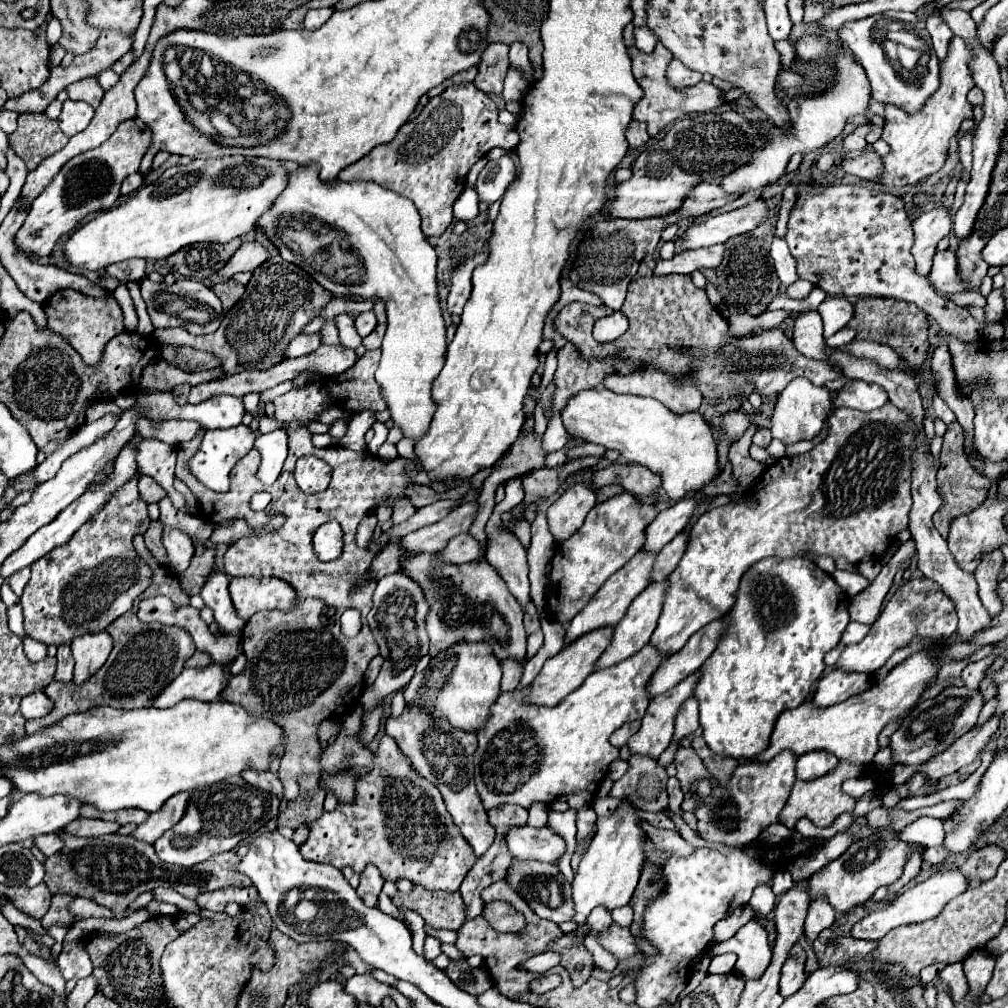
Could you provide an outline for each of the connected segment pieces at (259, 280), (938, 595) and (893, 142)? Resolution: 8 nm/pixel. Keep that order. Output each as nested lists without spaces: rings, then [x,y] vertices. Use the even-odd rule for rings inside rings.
[[[276,255],[254,269],[242,299],[224,315],[222,325],[214,333],[206,337],[194,337],[186,333],[186,329],[156,329],[152,337],[158,343],[188,345],[198,351],[214,353],[220,357],[220,369],[224,371],[224,377],[246,369],[270,369],[284,359],[288,343],[298,333],[302,333],[302,329],[314,317],[318,317],[318,313],[322,313],[330,299],[332,293],[320,287],[320,283],[316,283],[310,273]]]
[[[926,577],[910,579],[904,587],[898,587],[886,607],[882,609],[878,621],[872,625],[870,633],[858,643],[848,645],[836,663],[838,669],[846,671],[864,671],[876,673],[898,649],[904,649],[912,639],[936,639],[936,637],[950,637],[956,633],[958,617],[954,601],[942,591],[942,587]]]
[[[952,37],[948,55],[946,59],[940,61],[940,87],[926,99],[922,109],[914,113],[906,113],[898,105],[886,105],[884,117],[888,123],[884,127],[882,139],[892,147],[892,151],[890,155],[884,157],[884,173],[876,181],[902,187],[906,183],[918,183],[920,179],[942,169],[948,155],[950,139],[956,135],[964,119],[974,117],[972,105],[966,101],[968,91],[974,87],[968,61],[970,61],[970,51],[966,49],[964,41],[960,37]]]

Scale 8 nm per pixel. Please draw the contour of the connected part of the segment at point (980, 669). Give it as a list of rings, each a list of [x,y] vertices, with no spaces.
[[[994,651],[990,657],[986,657],[986,659],[980,659],[980,661],[970,663],[970,665],[962,671],[962,681],[966,683],[966,687],[972,687],[972,689],[978,687],[978,683],[980,683],[980,679],[982,679],[984,671],[986,671],[988,665],[992,663],[992,659],[996,659],[996,651]]]

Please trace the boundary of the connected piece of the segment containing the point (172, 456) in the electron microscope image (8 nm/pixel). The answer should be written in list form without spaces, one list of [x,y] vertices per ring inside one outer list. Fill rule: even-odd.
[[[144,439],[138,449],[138,467],[140,473],[150,475],[158,481],[160,487],[166,489],[176,509],[184,509],[184,497],[174,489],[174,465],[176,465],[176,449],[168,443],[156,439]]]

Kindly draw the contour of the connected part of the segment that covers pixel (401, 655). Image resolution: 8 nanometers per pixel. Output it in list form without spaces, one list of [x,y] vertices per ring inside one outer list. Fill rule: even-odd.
[[[392,573],[378,579],[378,587],[374,591],[374,605],[368,613],[368,625],[374,633],[374,639],[380,645],[380,655],[384,657],[384,665],[376,681],[364,689],[360,703],[366,709],[378,705],[380,699],[390,695],[392,691],[402,689],[414,675],[414,667],[428,653],[428,635],[424,629],[424,619],[428,613],[428,603],[424,599],[422,589],[406,575]]]

